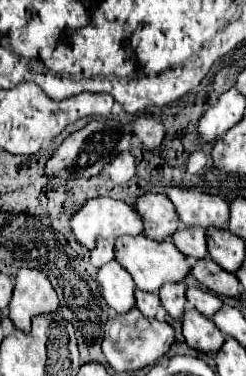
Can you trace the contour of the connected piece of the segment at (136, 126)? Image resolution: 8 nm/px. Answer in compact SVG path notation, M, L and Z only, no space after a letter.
M141 115L131 123L131 133L141 141L141 147L145 151L151 151L161 145L161 141L165 137L165 127L159 117Z

